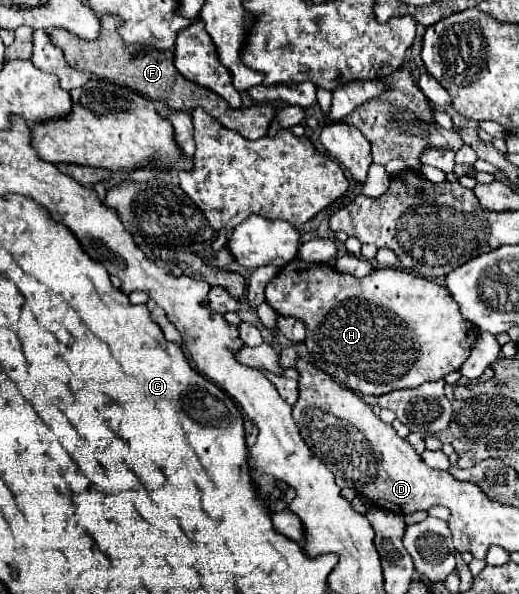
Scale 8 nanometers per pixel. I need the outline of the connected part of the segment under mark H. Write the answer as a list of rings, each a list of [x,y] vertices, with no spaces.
[[[299,258],[285,264],[265,288],[267,304],[279,316],[291,316],[305,324],[305,348],[313,364],[357,394],[381,396],[399,388],[415,388],[459,370],[477,338],[477,328],[463,320],[447,290],[401,268],[377,268],[365,278],[345,274],[327,264],[307,264]]]

